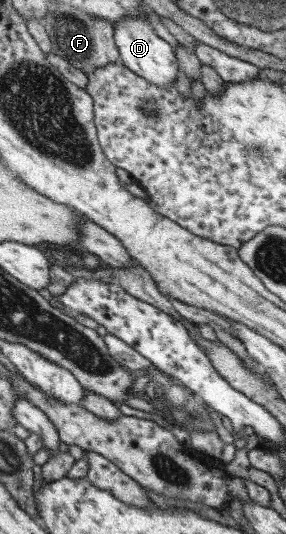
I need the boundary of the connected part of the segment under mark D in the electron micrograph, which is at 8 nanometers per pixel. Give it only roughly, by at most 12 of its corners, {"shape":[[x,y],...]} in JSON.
{"shape":[[141,17],[112,24],[119,61],[166,88],[179,66]]}

